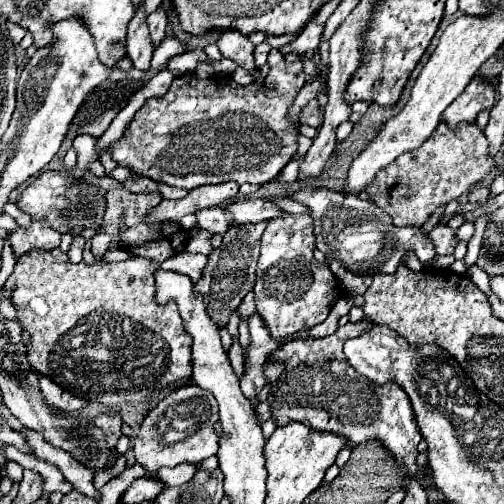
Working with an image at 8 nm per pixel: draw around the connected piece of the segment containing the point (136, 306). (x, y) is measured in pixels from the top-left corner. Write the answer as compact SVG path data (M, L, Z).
M60 249L30 251L24 255L4 287L12 291L18 323L30 331L28 361L32 369L48 375L72 395L108 407L146 401L160 393L164 385L192 375L192 339L184 331L180 313L172 303L168 303L168 307L156 307L154 273L158 269L160 265L156 261L144 257L88 265L86 261L70 263Z

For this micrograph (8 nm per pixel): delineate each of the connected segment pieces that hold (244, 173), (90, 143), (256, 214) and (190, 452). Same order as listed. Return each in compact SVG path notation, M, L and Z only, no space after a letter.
M272 49L268 59L270 59L270 75L266 77L266 85L270 87L268 91L260 89L254 83L238 85L232 77L226 77L224 73L218 73L216 77L210 77L206 81L200 81L194 75L176 77L168 93L162 97L148 99L126 127L124 137L110 145L114 161L122 167L126 165L134 167L138 175L150 177L156 183L168 183L188 191L200 185L226 183L224 179L236 181L238 185L242 183L264 185L276 179L282 167L298 149L296 143L298 129L288 121L286 113L304 85L304 71L300 61L294 63L284 61L278 49Z
M78 135L74 139L74 149L77 152L77 167L86 171L90 161L100 159L100 153L96 153L96 143L98 143L98 139L90 137L90 135Z
M240 199L224 205L224 209L238 223L260 223L260 221L270 221L278 215L284 215L282 209L270 199Z
M186 385L172 391L164 401L154 407L146 419L138 435L134 437L132 451L136 461L148 469L158 471L160 467L174 467L178 463L200 463L218 451L218 435L214 431L214 423L218 421L218 407L216 399L200 387Z

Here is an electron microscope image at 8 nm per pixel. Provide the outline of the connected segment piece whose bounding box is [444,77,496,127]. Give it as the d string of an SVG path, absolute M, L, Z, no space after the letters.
M474 77L472 83L464 89L460 99L454 99L452 105L444 111L448 127L456 127L460 121L474 123L476 115L482 109L492 109L496 103L496 89L480 77Z

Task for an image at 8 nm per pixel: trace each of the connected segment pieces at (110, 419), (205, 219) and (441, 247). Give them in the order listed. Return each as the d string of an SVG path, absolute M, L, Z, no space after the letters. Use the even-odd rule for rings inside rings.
M106 413L106 415L98 415L98 417L94 417L94 423L102 429L102 431L106 431L106 443L108 443L108 447L116 447L116 441L122 437L122 431L120 431L120 427L122 427L122 417L120 415L110 415L110 413Z
M214 207L214 209L202 209L196 213L198 217L198 227L206 229L210 233L216 235L226 235L232 227L236 227L236 223L232 223L232 219L228 219L228 213L222 207Z
M436 225L430 235L428 235L434 243L434 249L436 249L436 255L452 255L458 241L456 241L456 231L450 229L448 225Z

